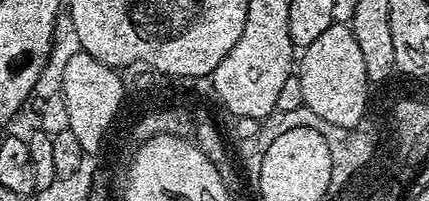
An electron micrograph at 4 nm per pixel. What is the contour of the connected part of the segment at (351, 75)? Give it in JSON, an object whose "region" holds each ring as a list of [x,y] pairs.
{"region":[[[334,22],[327,32],[320,34],[299,54],[300,65],[296,67],[295,76],[299,80],[299,88],[303,88],[304,105],[322,120],[328,120],[339,128],[357,122],[361,117],[365,95],[370,92],[369,88],[357,84],[357,76],[363,72],[363,62],[357,62],[357,56],[363,58],[363,52],[355,41],[355,32],[352,25],[343,22]]]}

